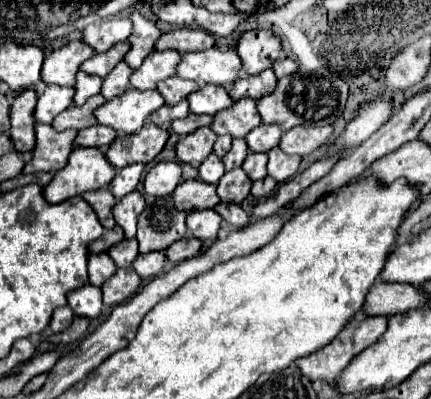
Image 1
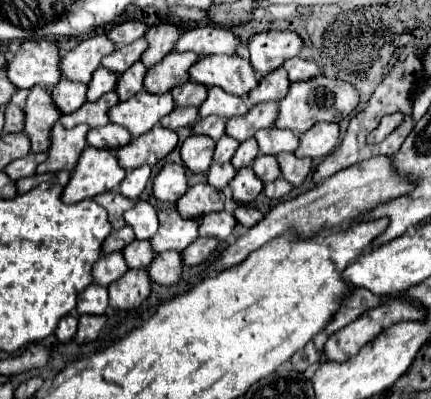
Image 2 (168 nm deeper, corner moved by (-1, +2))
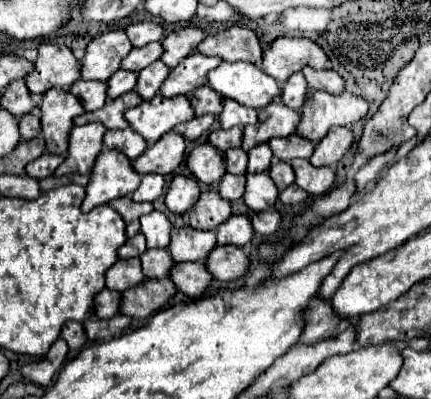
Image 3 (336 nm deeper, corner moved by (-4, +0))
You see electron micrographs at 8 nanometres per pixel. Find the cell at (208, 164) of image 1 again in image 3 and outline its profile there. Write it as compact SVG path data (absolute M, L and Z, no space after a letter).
M226 172L218 184L218 192L224 200L238 200L244 194L244 184L246 184L246 176L236 176Z

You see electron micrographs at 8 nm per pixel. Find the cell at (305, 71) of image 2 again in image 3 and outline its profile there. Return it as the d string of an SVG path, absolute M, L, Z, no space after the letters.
M306 66L302 74L310 90L326 90L330 94L340 94L344 90L344 80L334 70L314 70Z

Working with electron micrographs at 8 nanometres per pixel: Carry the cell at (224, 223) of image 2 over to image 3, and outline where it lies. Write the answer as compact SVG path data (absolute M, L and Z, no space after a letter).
M230 216L224 224L220 224L216 232L218 232L218 244L244 246L254 238L252 224L246 216Z

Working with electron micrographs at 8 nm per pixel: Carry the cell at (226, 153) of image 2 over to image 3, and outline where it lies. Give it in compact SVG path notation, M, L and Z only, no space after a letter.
M230 148L226 152L226 170L232 172L232 174L246 174L246 162L248 162L248 156L242 148Z

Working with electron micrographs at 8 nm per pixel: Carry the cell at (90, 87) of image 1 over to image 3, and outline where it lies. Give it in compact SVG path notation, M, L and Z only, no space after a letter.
M126 70L114 72L114 74L110 76L110 80L106 82L106 84L108 84L108 90L106 90L108 98L114 100L114 98L122 96L124 92L134 90L134 86L136 86L136 76L138 76L136 72L126 72Z

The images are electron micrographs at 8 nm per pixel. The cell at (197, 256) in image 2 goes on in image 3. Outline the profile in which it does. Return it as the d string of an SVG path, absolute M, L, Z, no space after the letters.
M216 246L206 258L206 270L222 282L240 278L248 268L248 256L238 246Z

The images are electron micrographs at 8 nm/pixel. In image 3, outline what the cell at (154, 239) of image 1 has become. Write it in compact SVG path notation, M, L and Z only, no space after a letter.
M184 226L176 234L172 234L166 250L170 252L174 262L186 262L186 260L194 262L194 260L206 260L208 252L214 246L216 246L216 232Z

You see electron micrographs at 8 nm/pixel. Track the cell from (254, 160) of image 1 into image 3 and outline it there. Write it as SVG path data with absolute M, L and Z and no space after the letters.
M274 162L268 168L268 174L274 180L274 184L278 186L278 190L282 190L294 182L294 172L292 172L292 166L288 162Z

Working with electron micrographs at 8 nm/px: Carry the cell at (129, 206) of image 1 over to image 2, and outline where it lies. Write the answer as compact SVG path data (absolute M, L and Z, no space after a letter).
M139 200L135 208L125 212L125 220L135 230L137 240L151 240L153 234L157 234L157 228L159 228L157 210L149 202Z

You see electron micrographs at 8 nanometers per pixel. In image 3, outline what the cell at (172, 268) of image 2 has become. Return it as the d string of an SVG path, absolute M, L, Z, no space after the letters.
M174 262L168 278L182 294L190 298L198 298L212 280L208 270L204 268L204 262Z

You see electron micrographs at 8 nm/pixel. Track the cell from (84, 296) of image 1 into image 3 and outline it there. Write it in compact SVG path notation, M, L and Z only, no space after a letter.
M104 288L96 298L94 298L94 314L98 318L112 318L118 314L118 302L120 302L120 292Z

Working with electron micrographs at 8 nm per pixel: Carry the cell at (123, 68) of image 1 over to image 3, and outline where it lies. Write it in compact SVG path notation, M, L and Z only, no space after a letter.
M160 60L152 62L152 64L146 66L144 70L140 70L134 92L138 92L144 100L156 96L158 90L160 90L160 84L166 80L168 72L170 72L170 68L168 68L166 64L162 64Z

